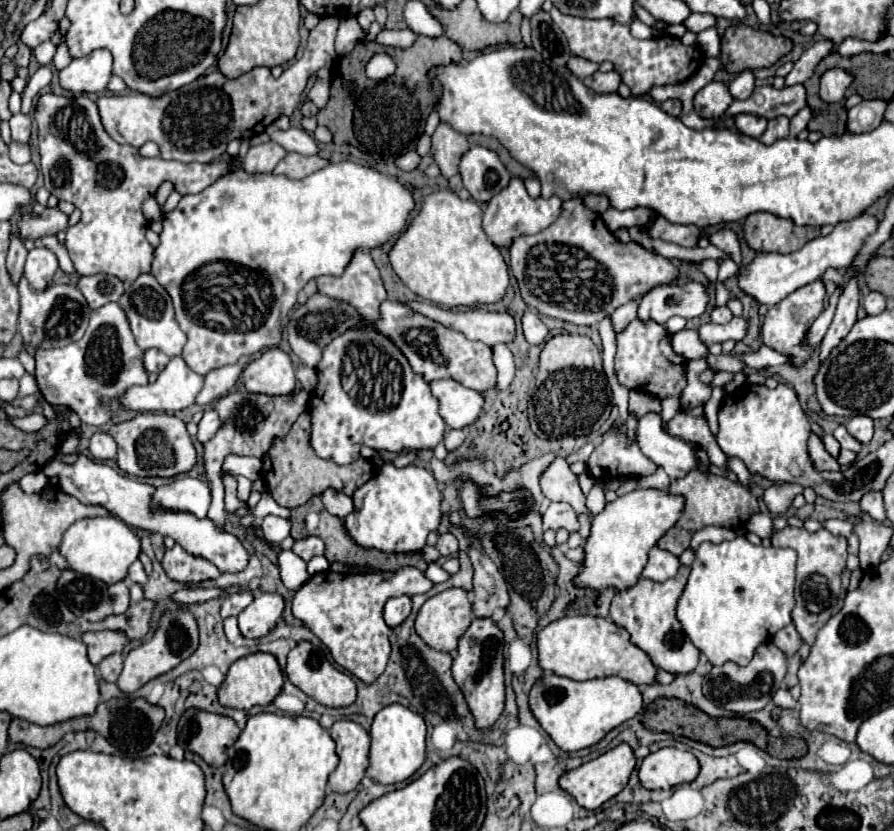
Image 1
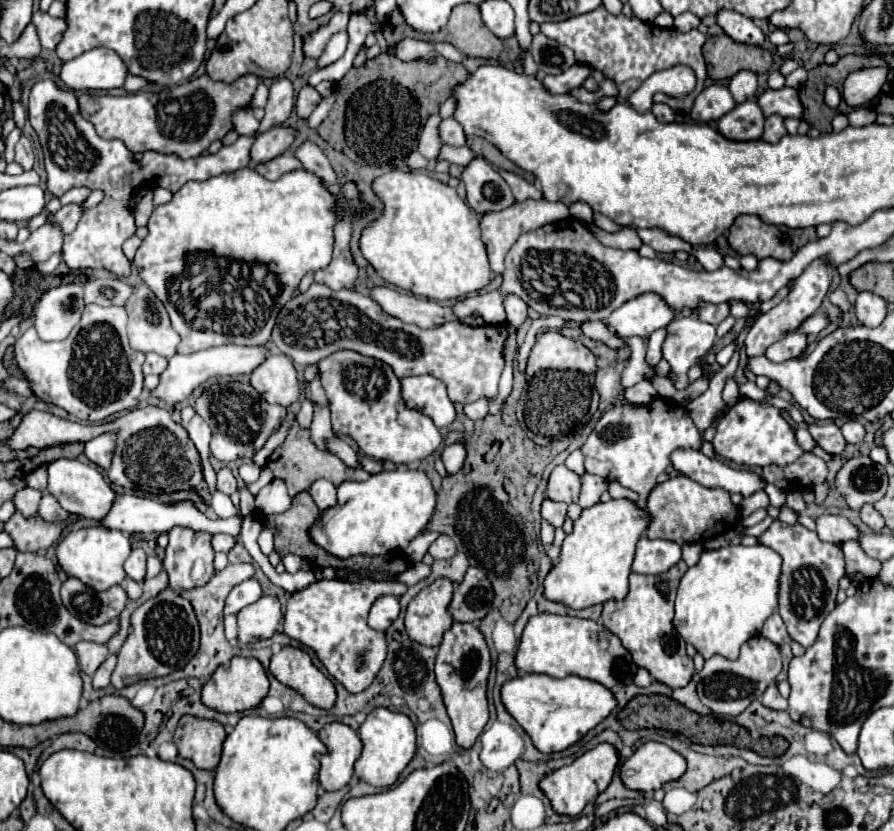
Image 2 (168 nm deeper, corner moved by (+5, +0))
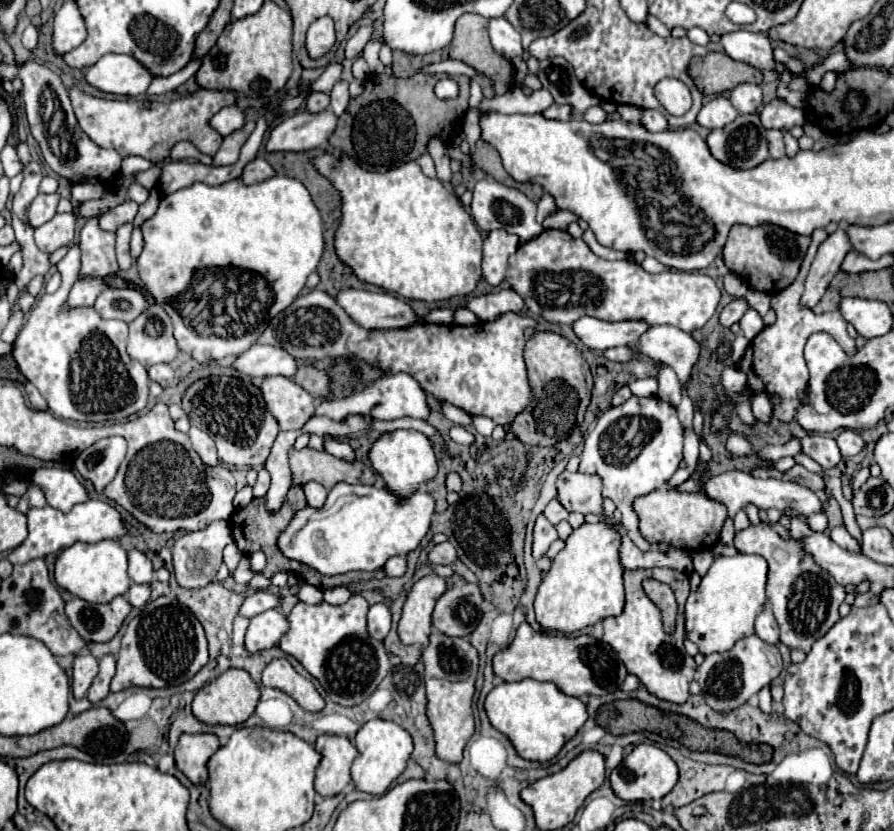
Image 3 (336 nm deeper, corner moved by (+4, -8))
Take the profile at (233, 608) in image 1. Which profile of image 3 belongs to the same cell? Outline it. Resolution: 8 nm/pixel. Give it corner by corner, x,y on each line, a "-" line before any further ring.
257,590
253,594
247,594
241,610
239,610
239,616
245,616
245,618
253,618
265,610
271,610
271,608
279,608
281,600
277,594
273,592
267,592
267,590

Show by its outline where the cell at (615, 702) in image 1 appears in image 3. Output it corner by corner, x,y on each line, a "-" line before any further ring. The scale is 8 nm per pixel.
537,680
503,682
497,684
483,702
489,724
505,734
513,744
515,752
525,760
549,762
561,750
561,746
577,734
587,720
587,706
573,696
559,692
553,684

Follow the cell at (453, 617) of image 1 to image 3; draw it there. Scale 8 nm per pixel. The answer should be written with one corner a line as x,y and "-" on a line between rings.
437,574
423,576
413,584
403,604
403,614
397,626
403,644
417,644
421,648
429,644
431,612
435,608
435,602
445,590
447,582

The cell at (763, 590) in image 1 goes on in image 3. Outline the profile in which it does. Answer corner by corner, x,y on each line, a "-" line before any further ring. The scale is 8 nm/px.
735,554
733,558
715,558
697,592
691,592
685,604
685,628
701,654
727,652
739,638
753,634
757,612
767,602
765,596
767,562
757,554

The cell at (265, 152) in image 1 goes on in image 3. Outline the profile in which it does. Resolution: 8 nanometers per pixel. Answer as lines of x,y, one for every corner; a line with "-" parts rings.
301,110
273,126
265,150
267,152
313,150
327,144
335,128
337,116
331,110
323,110
317,114

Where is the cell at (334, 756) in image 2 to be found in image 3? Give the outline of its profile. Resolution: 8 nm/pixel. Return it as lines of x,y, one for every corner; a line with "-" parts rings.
333,734
319,736
315,750
323,756
315,772
315,790
323,798
335,796
351,782
349,768
359,752
349,738

